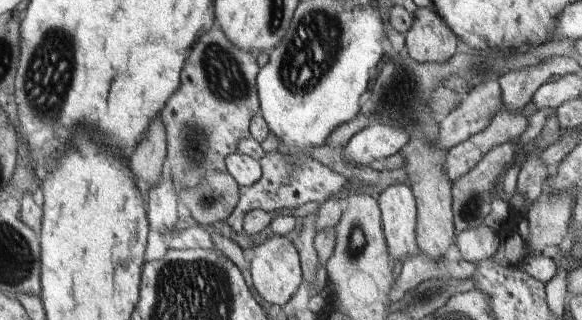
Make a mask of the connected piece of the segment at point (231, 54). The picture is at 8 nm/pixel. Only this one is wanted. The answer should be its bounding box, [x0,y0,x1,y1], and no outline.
[160,21,260,193]

